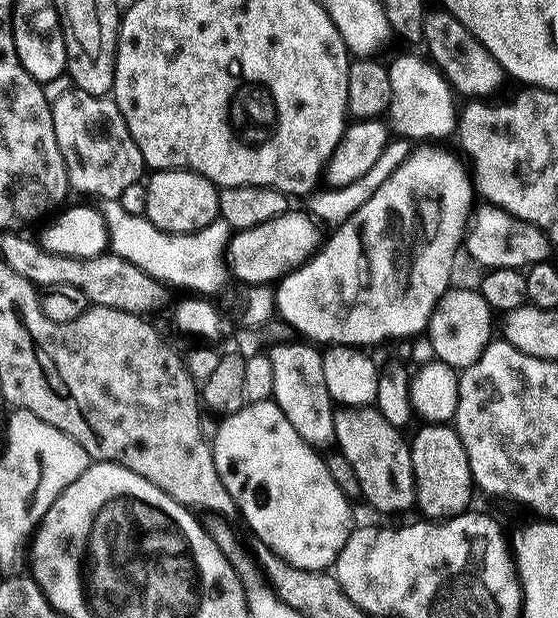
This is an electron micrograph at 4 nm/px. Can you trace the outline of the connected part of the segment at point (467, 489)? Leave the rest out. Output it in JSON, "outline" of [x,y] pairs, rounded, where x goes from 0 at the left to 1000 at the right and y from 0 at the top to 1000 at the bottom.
{"outline":[[[754,686],[754,694],[740,707],[735,707],[735,725],[738,728],[738,761],[746,777],[746,816],[753,824],[751,835],[769,843],[801,843],[806,837],[819,837],[833,828],[846,811],[849,799],[849,780],[842,749],[835,743],[835,723],[828,723],[828,710],[817,702],[808,686]]]}

